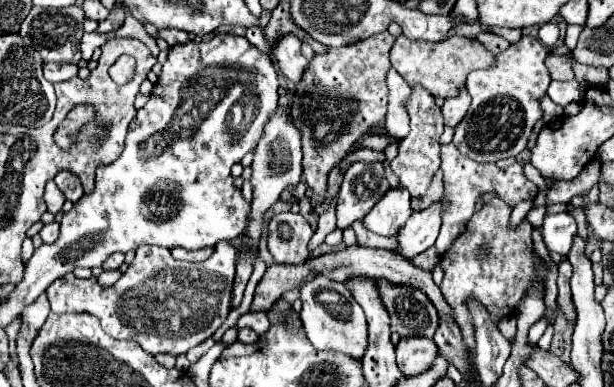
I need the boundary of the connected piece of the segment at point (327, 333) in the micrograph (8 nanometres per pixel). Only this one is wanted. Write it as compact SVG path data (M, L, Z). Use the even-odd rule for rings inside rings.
M317 274L311 280L301 284L301 302L303 302L301 322L305 326L305 334L307 334L309 342L315 346L315 350L335 350L335 352L349 354L353 358L361 358L363 356L363 350L367 348L367 320L365 320L365 314L363 314L361 306L353 300L351 292L345 288L343 282L335 282L335 280L329 280L327 276L323 276L323 274ZM323 290L335 290L337 294L341 294L345 298L345 302L349 304L347 318L335 318L327 310L327 306L319 302L317 296Z

